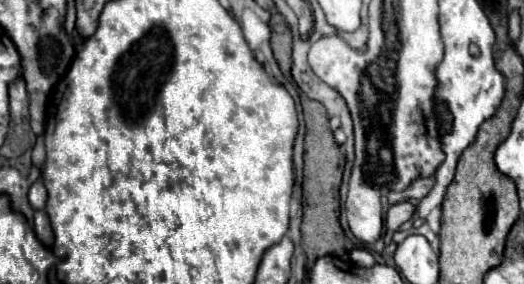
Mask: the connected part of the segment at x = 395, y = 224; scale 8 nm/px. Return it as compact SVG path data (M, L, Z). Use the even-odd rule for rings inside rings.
M400 202L400 204L390 206L388 218L386 218L386 236L384 236L386 246L392 242L390 234L394 234L400 228L400 224L404 224L406 220L410 220L412 214L414 214L414 206L410 202Z

